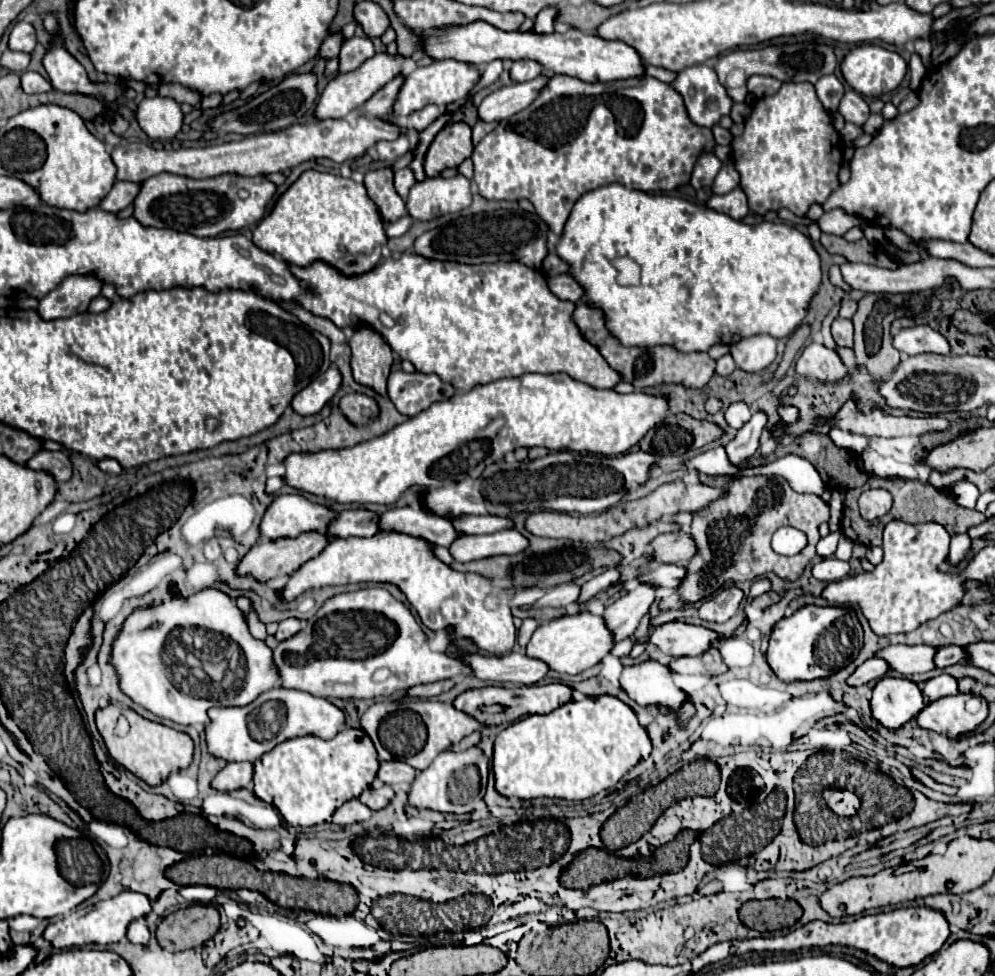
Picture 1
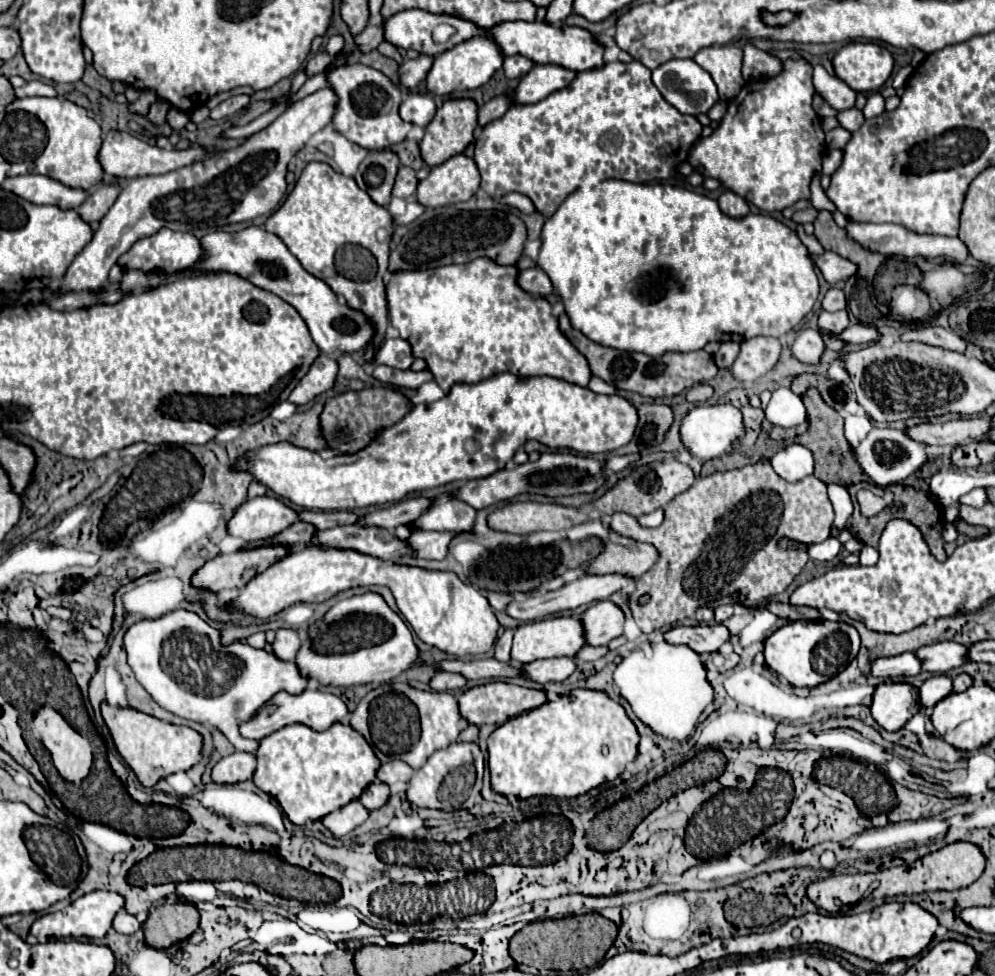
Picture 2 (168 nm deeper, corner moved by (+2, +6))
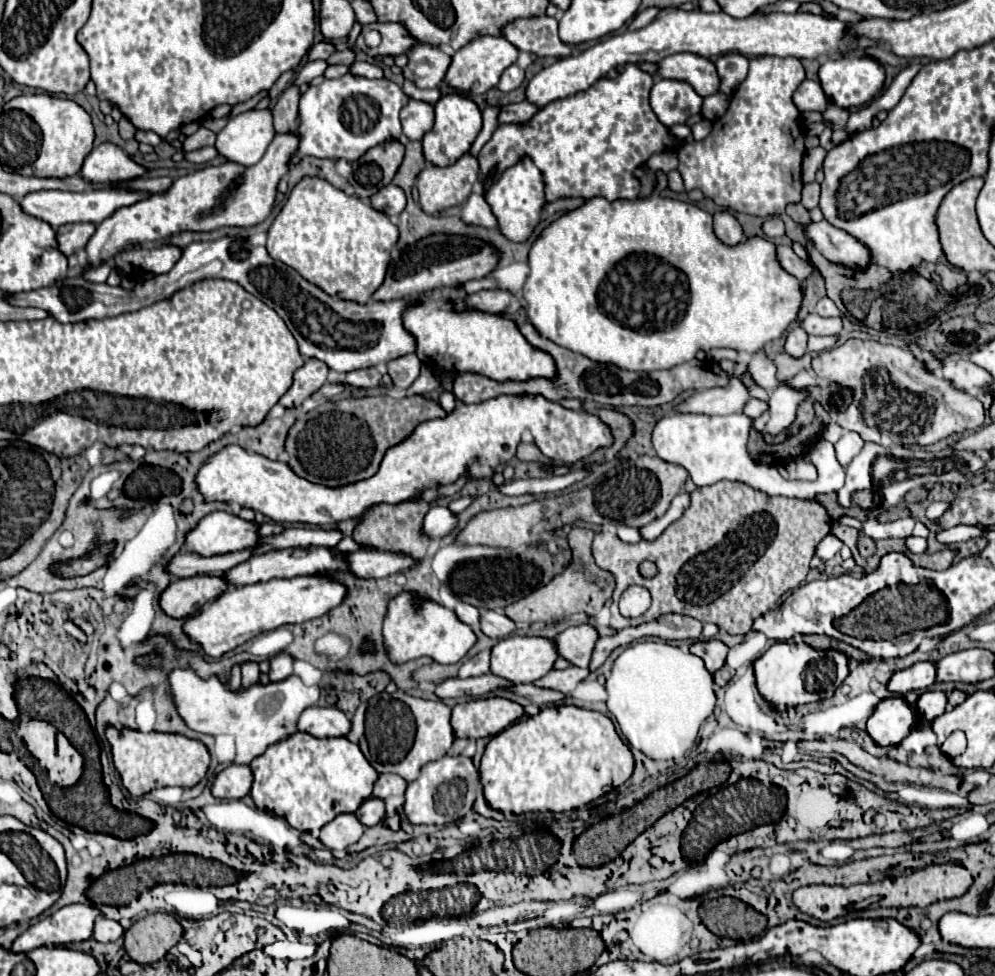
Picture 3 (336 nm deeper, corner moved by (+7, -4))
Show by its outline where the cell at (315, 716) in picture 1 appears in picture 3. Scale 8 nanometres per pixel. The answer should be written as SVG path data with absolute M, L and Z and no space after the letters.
M311 706L299 718L299 730L313 734L317 738L331 738L331 736L347 736L351 730L351 720L337 708L321 708Z

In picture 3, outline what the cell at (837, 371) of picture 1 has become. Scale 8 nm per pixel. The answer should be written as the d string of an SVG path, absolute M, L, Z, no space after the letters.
M795 326L785 340L785 352L799 358L807 352L807 332L801 326Z

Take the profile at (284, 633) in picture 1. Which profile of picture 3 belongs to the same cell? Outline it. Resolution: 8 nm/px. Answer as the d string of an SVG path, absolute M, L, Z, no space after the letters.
M285 652L279 656L271 658L271 670L269 670L269 680L271 682L281 682L293 674L293 658Z

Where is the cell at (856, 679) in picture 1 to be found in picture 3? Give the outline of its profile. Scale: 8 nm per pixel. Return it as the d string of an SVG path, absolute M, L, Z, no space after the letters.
M917 662L907 670L895 672L887 688L897 694L907 694L911 690L925 690L935 682L935 662Z

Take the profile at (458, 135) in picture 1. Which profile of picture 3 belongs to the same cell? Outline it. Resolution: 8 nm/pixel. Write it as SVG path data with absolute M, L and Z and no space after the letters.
M451 92L451 94L443 96L435 104L435 126L431 128L431 132L427 132L427 136L423 136L425 158L435 166L453 164L455 160L459 160L463 154L469 152L479 130L481 130L481 110L477 108L477 104L471 98L467 98L465 94L459 94L459 92Z

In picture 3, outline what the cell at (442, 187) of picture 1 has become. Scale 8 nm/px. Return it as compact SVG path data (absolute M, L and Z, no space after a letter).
M471 152L445 168L427 162L417 176L419 204L427 214L439 214L457 204L461 206L467 202L477 180L479 162Z

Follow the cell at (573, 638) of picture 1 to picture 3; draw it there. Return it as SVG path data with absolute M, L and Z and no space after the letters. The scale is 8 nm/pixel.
M509 636L491 648L491 674L513 684L531 684L545 676L555 660L557 652L551 640Z

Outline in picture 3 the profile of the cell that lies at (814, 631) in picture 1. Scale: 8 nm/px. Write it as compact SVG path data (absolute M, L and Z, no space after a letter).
M775 642L761 658L755 660L753 668L757 690L773 708L795 708L831 698L849 674L847 658L841 652L821 652L811 646L793 646L787 642Z

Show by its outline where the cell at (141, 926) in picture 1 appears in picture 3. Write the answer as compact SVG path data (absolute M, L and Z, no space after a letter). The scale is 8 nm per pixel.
M99 916L99 920L95 920L93 938L97 942L115 942L121 936L123 936L123 928L121 928L119 922L109 920L109 918L103 918L103 916Z

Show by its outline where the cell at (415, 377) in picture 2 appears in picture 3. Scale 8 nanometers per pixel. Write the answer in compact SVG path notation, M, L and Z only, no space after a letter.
M365 368L345 374L345 384L357 388L373 388L379 384L379 380L381 380L381 372L377 368Z

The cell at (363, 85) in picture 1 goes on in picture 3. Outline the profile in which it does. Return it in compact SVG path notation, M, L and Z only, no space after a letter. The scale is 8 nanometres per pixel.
M277 134L269 144L265 156L259 164L245 168L235 162L225 162L221 166L207 166L203 170L191 172L183 178L177 178L165 196L151 196L133 206L119 208L113 216L103 220L97 232L87 244L89 266L97 266L121 250L127 250L135 244L163 240L177 232L195 230L209 232L221 226L253 226L263 222L277 194L277 182L287 172L291 154L297 150L297 134Z

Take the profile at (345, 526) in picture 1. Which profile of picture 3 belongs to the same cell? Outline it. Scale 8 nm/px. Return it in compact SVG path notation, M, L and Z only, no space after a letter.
M241 550L241 552L231 552L223 556L197 556L197 554L187 554L179 552L175 554L169 564L165 566L167 574L171 574L170 581L174 578L185 578L197 576L197 574L207 574L207 572L227 572L229 568L237 566L239 562L245 562L253 550Z

